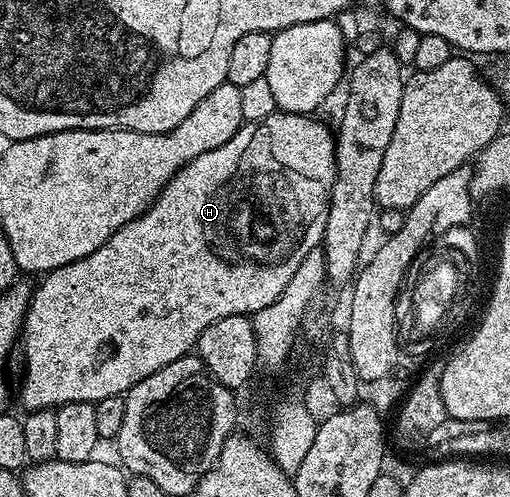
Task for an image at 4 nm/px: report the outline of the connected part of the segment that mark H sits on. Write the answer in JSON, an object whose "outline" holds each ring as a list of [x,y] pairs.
{"outline":[[[276,110],[260,120],[244,123],[243,127],[237,130],[237,134],[233,134],[233,138],[229,138],[229,142],[225,142],[225,146],[217,146],[217,150],[209,150],[205,154],[198,156],[197,159],[190,160],[184,168],[179,168],[175,177],[159,192],[159,196],[152,202],[151,207],[140,214],[133,222],[121,226],[121,230],[117,230],[117,234],[110,236],[100,248],[93,250],[93,254],[89,254],[85,258],[81,258],[69,266],[61,266],[57,270],[46,273],[46,275],[40,279],[43,281],[41,281],[39,285],[37,283],[34,285],[31,294],[31,304],[27,308],[27,316],[23,319],[23,331],[21,333],[21,352],[23,348],[23,385],[20,386],[19,392],[17,388],[17,400],[19,396],[20,402],[25,406],[24,409],[33,412],[41,410],[42,408],[55,410],[58,409],[60,404],[68,404],[69,402],[89,402],[90,404],[94,404],[95,401],[101,398],[123,396],[133,386],[137,386],[137,382],[149,378],[149,374],[157,374],[157,370],[161,370],[161,366],[169,366],[169,362],[177,362],[177,358],[188,355],[188,353],[198,345],[204,330],[213,322],[217,322],[221,318],[229,318],[230,316],[254,317],[255,313],[265,310],[265,306],[277,302],[281,290],[285,290],[285,286],[289,284],[289,278],[293,278],[293,274],[297,274],[297,266],[301,266],[305,262],[307,255],[316,251],[316,249],[322,245],[323,235],[325,234],[329,198],[331,197],[331,187],[333,186],[333,178],[335,177],[335,136],[333,135],[332,129],[330,132],[321,121],[314,120],[315,118],[316,117],[311,114],[280,112]]]}

